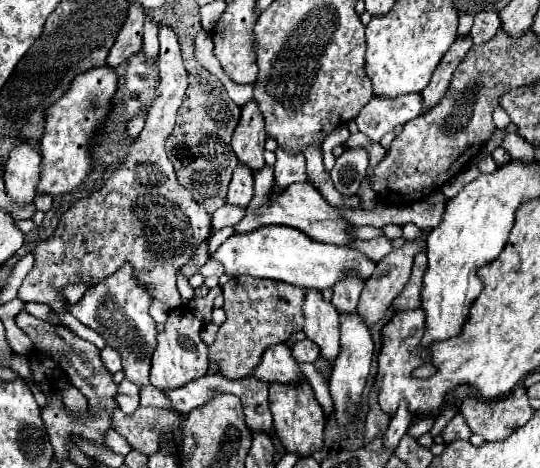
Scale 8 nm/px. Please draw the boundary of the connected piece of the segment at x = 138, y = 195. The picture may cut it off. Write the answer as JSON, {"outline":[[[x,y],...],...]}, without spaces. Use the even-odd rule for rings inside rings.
{"outline":[[[163,26],[159,42],[157,98],[149,108],[143,132],[103,188],[75,202],[63,214],[53,236],[33,246],[35,266],[19,288],[19,300],[41,302],[53,312],[65,314],[67,298],[63,288],[67,284],[87,284],[91,288],[129,262],[135,278],[153,298],[169,304],[169,308],[177,308],[183,302],[177,292],[177,272],[195,256],[197,246],[211,236],[211,216],[177,182],[173,164],[165,154],[165,138],[175,126],[177,110],[187,90],[187,70],[173,30]]]}

